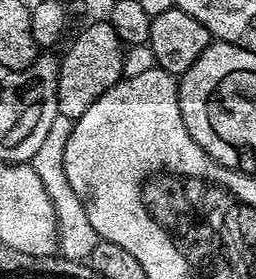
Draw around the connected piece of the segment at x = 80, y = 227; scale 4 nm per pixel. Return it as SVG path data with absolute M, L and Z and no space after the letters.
M56 115L52 120L50 131L46 134L46 139L42 141L42 146L38 146L38 154L34 154L30 165L37 172L41 179L42 186L49 195L53 209L56 211L56 223L59 225L59 235L62 237L62 254L67 259L76 261L87 261L92 255L98 241L94 226L86 218L84 202L80 195L70 186L70 182L64 173L64 151L66 142L72 133L73 120L62 115Z

